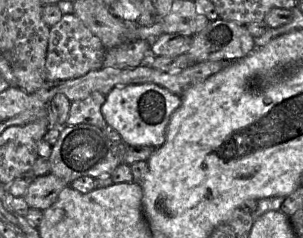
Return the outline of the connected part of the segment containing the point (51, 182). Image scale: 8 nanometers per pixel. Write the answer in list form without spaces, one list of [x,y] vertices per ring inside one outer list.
[[[53,174],[35,177],[27,187],[24,200],[29,208],[45,210],[57,199],[58,195],[67,184]]]

